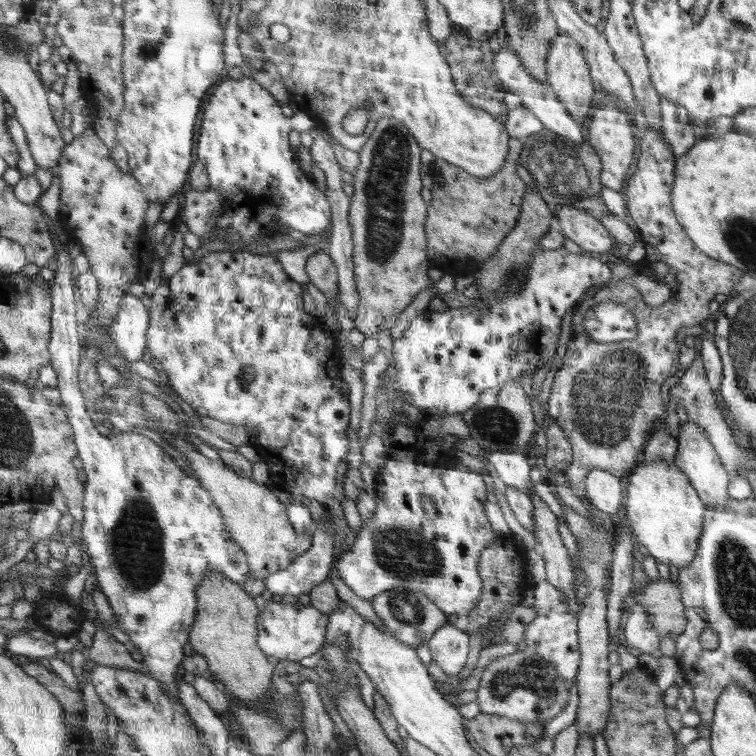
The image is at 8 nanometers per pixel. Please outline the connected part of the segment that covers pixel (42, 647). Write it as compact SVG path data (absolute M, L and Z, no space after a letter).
M22 631L20 635L9 636L4 650L11 655L25 655L31 660L50 659L58 654L58 648L56 648L53 638L43 634L40 637L34 637L28 631Z

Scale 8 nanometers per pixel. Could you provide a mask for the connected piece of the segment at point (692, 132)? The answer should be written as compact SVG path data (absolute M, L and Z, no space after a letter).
M660 96L660 112L662 113L663 136L671 143L677 157L686 154L700 138L699 132L691 125L682 126L678 121L676 104L668 98Z

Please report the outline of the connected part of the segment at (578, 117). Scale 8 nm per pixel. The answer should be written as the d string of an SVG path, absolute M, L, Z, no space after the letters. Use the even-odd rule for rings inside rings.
M559 34L550 47L546 64L548 84L575 122L584 124L584 120L590 119L594 84L590 78L590 64L586 64L587 60L582 58L583 48L580 48L575 39L564 34Z

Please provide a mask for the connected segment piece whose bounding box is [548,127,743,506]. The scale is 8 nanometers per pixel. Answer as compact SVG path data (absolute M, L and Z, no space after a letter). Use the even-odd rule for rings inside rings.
M648 130L642 134L640 140L640 156L634 172L629 176L628 186L623 192L625 206L628 209L628 221L632 223L638 233L638 239L645 245L646 255L641 261L643 268L628 267L626 262L615 259L612 264L614 277L612 283L599 289L593 296L588 296L584 302L577 306L572 314L572 334L562 366L557 370L558 374L552 382L550 390L549 416L551 422L556 422L566 435L566 440L571 444L573 452L572 463L567 467L564 476L570 484L570 490L578 498L584 500L584 504L590 506L587 493L587 475L592 470L600 469L615 475L616 477L628 476L630 470L636 467L636 454L646 444L650 432L654 430L654 422L664 414L664 404L660 398L660 386L666 378L678 370L678 346L674 342L674 336L681 332L682 328L690 328L701 324L708 316L708 302L714 300L716 294L727 298L734 290L736 283L743 275L736 266L730 266L726 262L712 258L704 254L695 246L691 237L684 230L680 222L676 222L678 216L675 214L674 204L670 204L670 190L674 190L674 156L666 148L664 142L658 140L659 132ZM650 272L654 282L664 284L670 288L670 299L663 305L652 307L646 305L644 298L636 286L632 284L634 274ZM603 300L614 300L626 303L630 311L636 317L636 328L638 335L634 340L620 341L618 344L605 344L604 342L593 342L586 336L582 327L584 313L590 307Z

